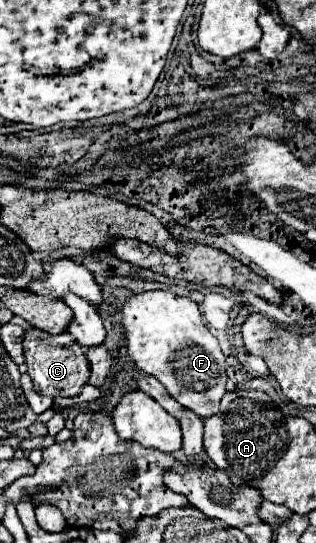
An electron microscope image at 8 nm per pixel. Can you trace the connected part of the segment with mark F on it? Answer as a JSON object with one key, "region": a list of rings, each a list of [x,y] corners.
{"region":[[[168,288],[132,294],[122,304],[122,330],[124,330],[124,344],[128,356],[142,372],[152,374],[156,380],[160,380],[176,402],[196,412],[200,418],[208,418],[220,410],[218,404],[226,392],[224,354],[218,346],[218,340],[204,326],[198,304],[194,300],[190,300],[188,296],[186,298],[178,296]]]}

